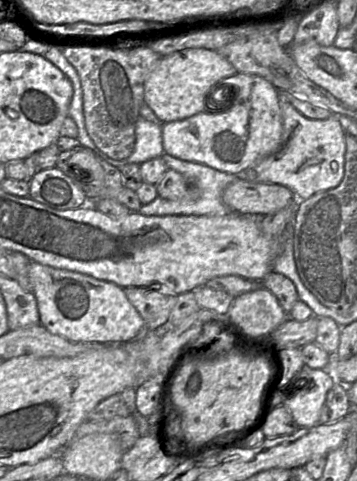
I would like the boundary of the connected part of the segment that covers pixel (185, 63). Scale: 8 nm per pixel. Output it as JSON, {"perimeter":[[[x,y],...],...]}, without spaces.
{"perimeter":[[[191,48],[162,57],[144,83],[144,103],[163,123],[183,120],[206,110],[214,111],[214,91],[225,78],[237,73],[235,67],[218,51]]]}

